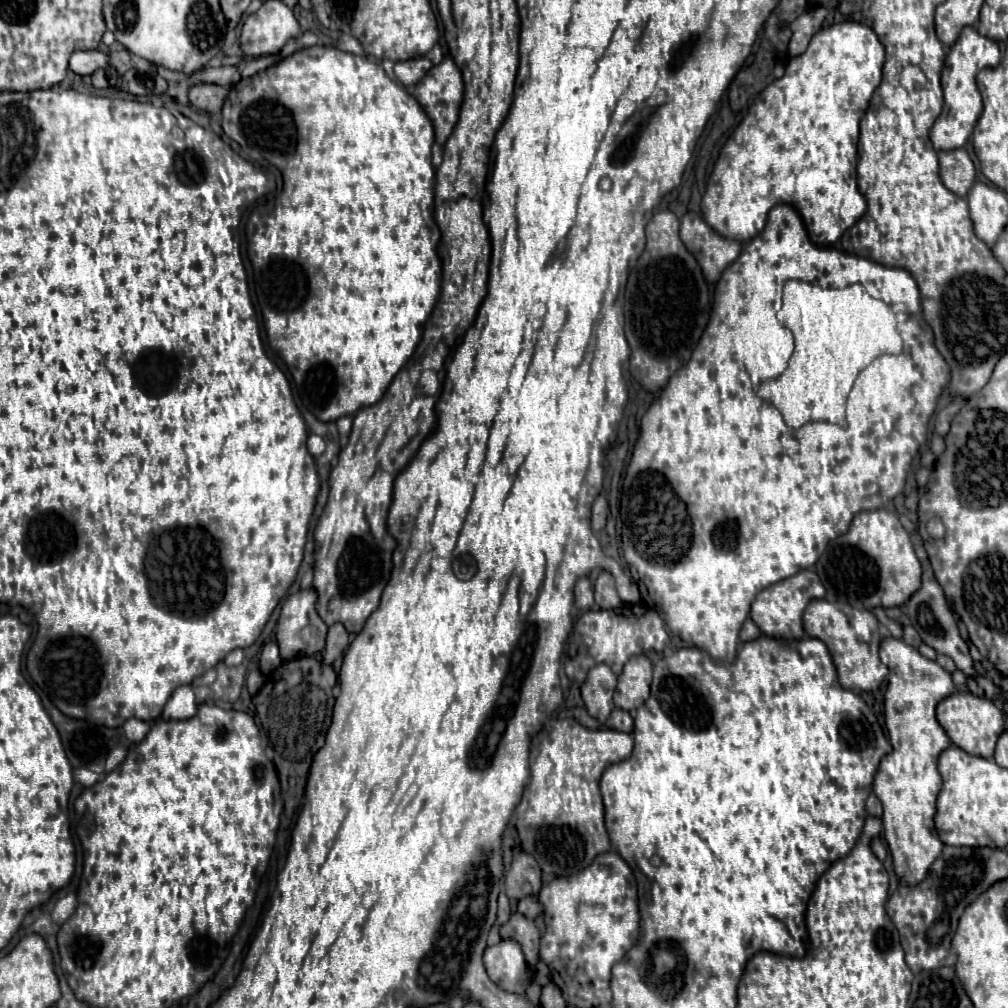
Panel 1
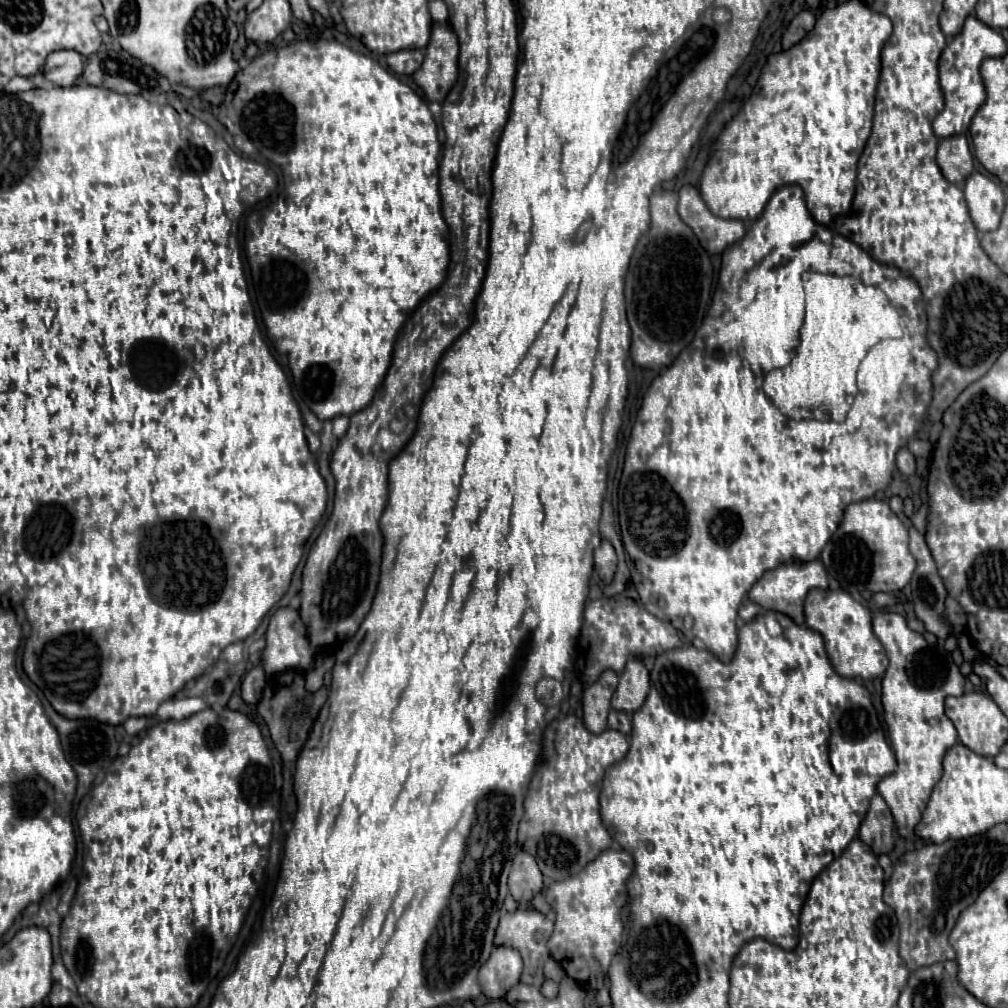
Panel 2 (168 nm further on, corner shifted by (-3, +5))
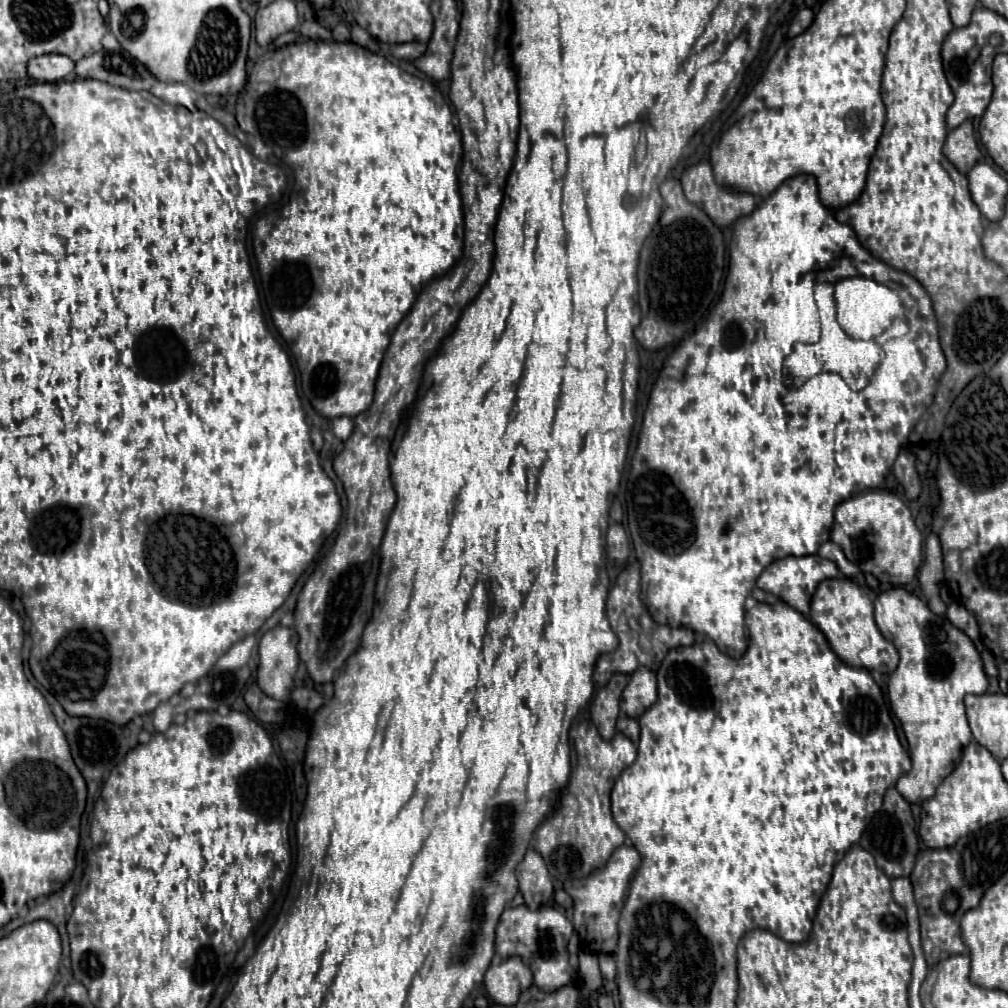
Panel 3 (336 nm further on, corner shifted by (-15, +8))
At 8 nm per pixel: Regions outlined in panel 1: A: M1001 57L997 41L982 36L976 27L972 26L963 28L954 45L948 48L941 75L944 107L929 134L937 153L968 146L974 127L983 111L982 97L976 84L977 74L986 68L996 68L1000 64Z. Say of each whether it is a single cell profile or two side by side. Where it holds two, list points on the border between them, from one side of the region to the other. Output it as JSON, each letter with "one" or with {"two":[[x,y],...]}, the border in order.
{"A":"one"}

